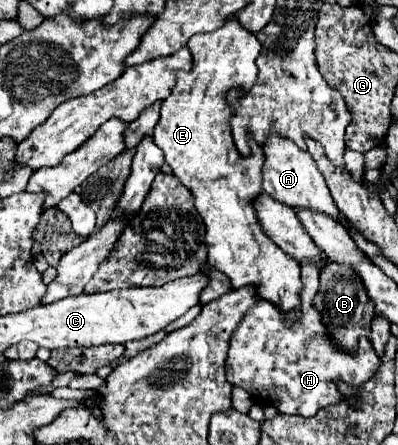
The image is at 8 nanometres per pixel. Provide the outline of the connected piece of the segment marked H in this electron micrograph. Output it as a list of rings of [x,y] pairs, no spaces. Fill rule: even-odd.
[[[300,263],[302,267],[302,319],[292,327],[286,325],[286,313],[270,301],[258,301],[246,311],[234,337],[230,337],[230,349],[226,359],[226,379],[246,389],[258,401],[276,407],[280,413],[314,417],[320,409],[342,401],[336,389],[336,379],[350,385],[364,385],[378,369],[380,359],[374,353],[368,339],[360,339],[356,353],[340,351],[328,337],[326,327],[320,321],[320,313],[314,309],[312,299],[320,287],[318,265]]]

